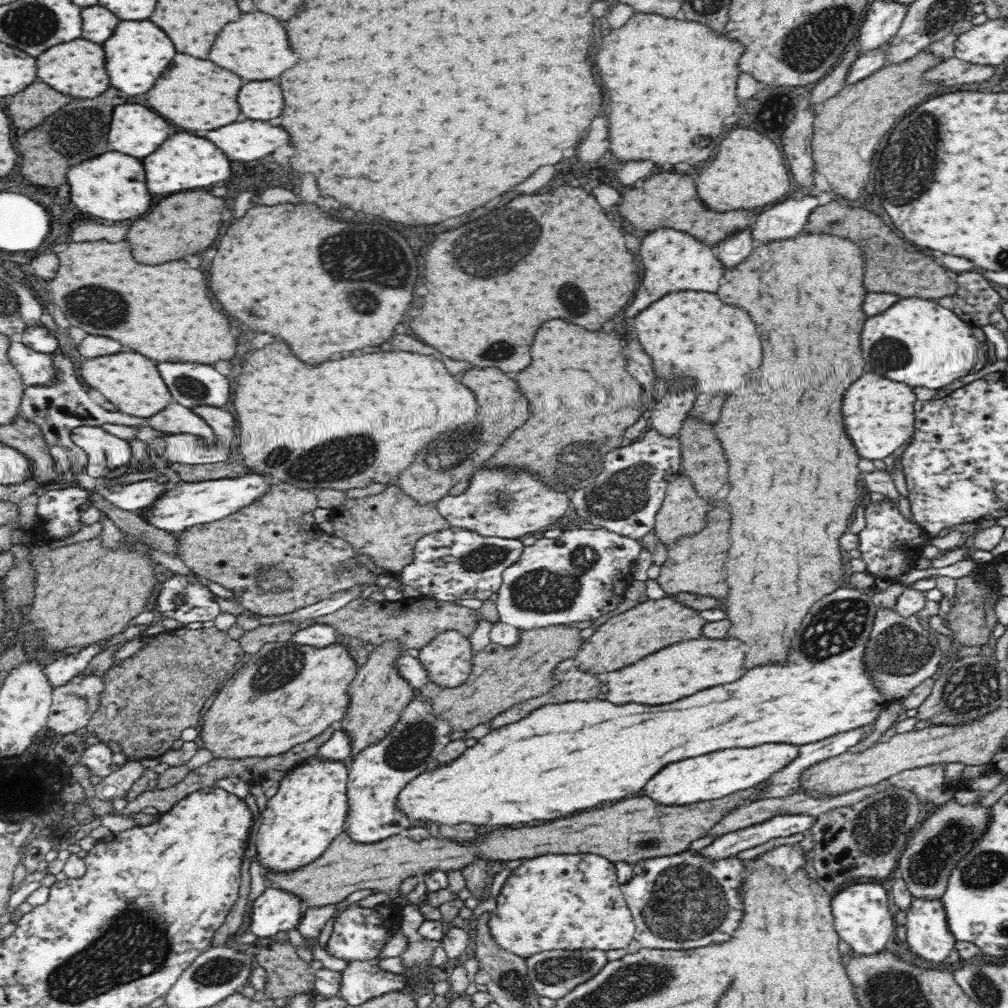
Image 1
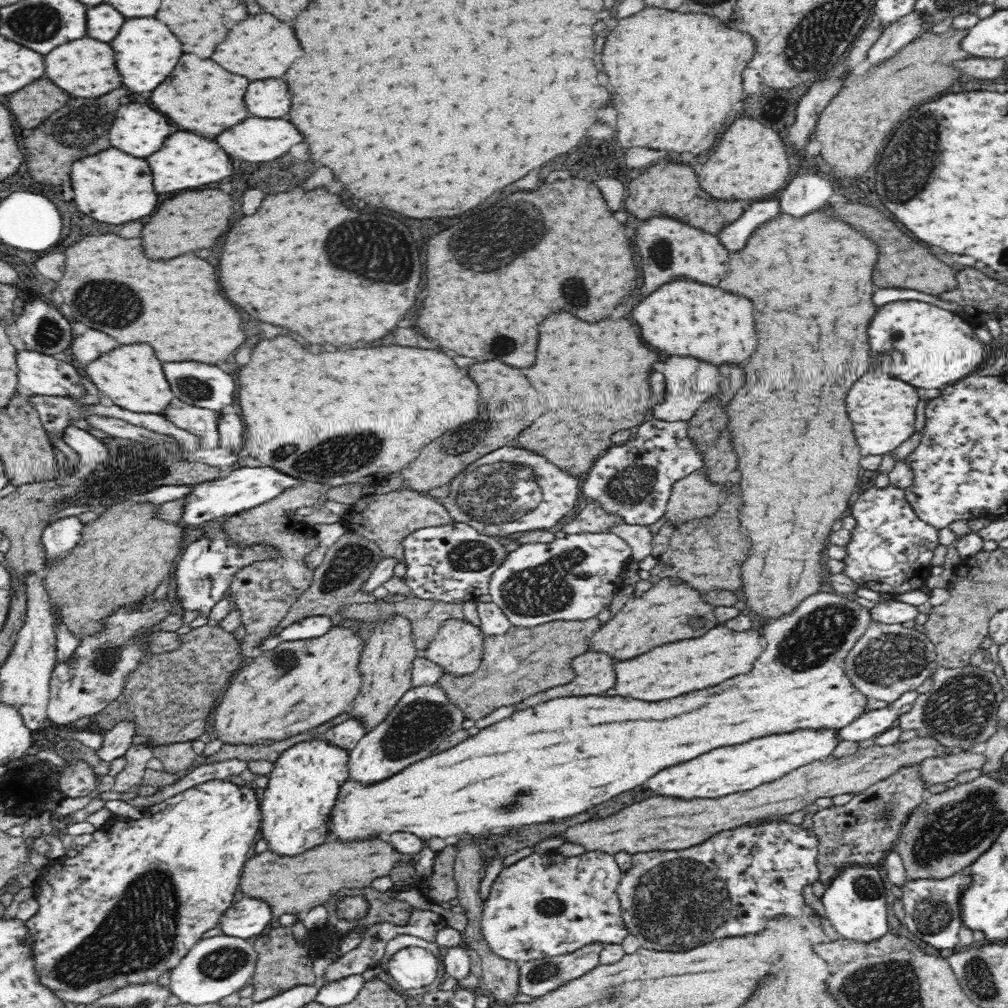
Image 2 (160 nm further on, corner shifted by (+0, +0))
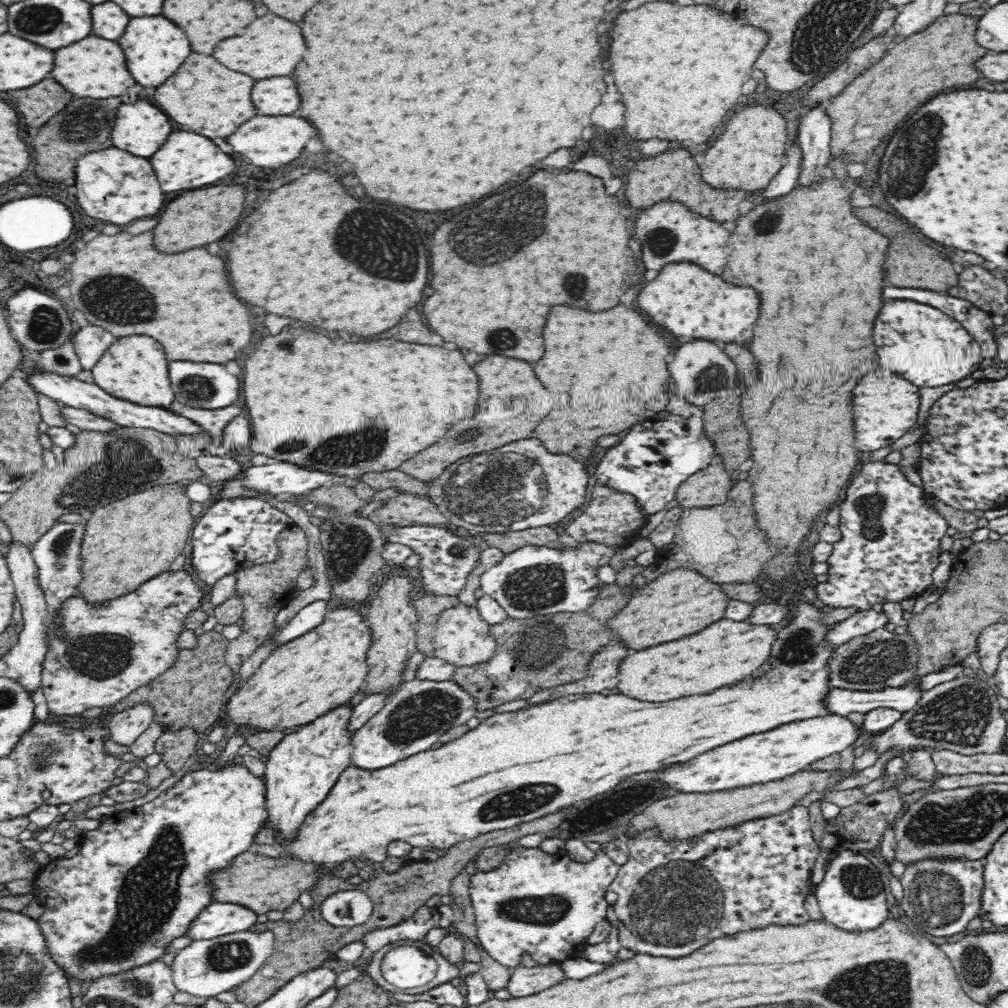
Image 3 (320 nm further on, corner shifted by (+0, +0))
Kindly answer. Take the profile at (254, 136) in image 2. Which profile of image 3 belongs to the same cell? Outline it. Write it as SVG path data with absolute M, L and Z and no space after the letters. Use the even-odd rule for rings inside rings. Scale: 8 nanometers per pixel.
M254 116L240 128L236 128L234 134L226 138L226 142L232 146L236 154L242 154L244 162L256 164L256 166L280 166L288 164L290 160L298 158L306 142L314 138L314 128L306 124L302 118L294 116Z

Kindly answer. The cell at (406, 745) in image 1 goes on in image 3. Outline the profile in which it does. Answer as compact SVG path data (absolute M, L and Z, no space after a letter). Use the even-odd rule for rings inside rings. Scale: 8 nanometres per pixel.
M414 679L405 682L396 695L386 701L382 710L350 738L353 746L351 766L374 772L418 752L428 752L450 728L466 724L475 714L470 695L451 680L432 682Z

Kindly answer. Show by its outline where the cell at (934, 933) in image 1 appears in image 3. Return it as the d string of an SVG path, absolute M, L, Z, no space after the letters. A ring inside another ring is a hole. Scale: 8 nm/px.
M922 860L916 864L908 864L899 877L903 886L903 898L899 905L922 932L936 938L956 936L978 914L979 896L983 889L983 863L983 860Z

